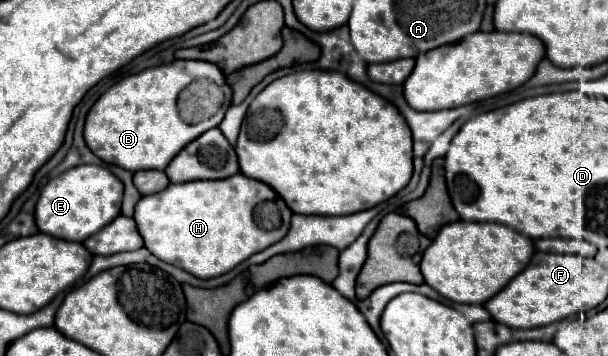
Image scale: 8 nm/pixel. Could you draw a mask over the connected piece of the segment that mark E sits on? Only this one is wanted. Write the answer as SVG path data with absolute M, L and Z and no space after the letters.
M95 164L75 166L61 176L47 182L35 206L35 224L39 232L55 236L59 240L83 242L87 236L99 232L115 216L121 214L123 184L107 168Z

